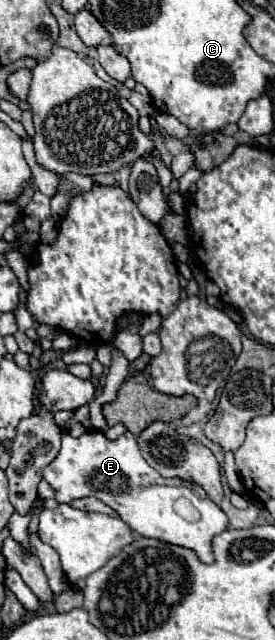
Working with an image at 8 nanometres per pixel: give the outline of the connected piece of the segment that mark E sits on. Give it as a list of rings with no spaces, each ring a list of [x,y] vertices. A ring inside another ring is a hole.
[[[87,431],[81,437],[63,433],[61,451],[55,461],[43,469],[43,479],[55,489],[55,499],[59,503],[71,503],[73,499],[93,495],[109,505],[133,533],[187,547],[195,551],[203,563],[213,561],[211,539],[229,527],[227,515],[207,497],[203,487],[181,479],[163,479],[153,467],[149,467],[129,431],[115,441],[107,439],[101,431]],[[181,499],[191,503],[191,513],[175,511],[175,505]]]

